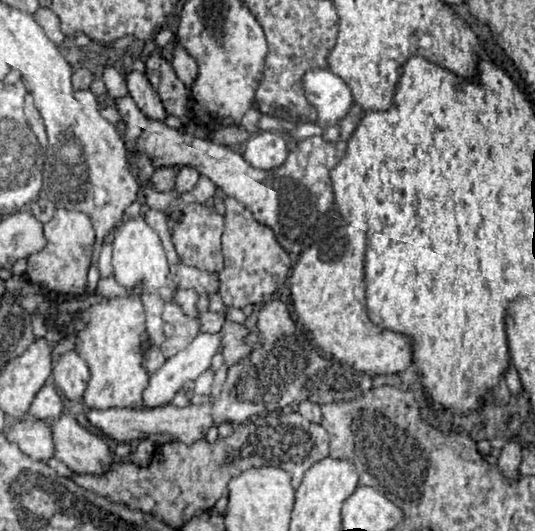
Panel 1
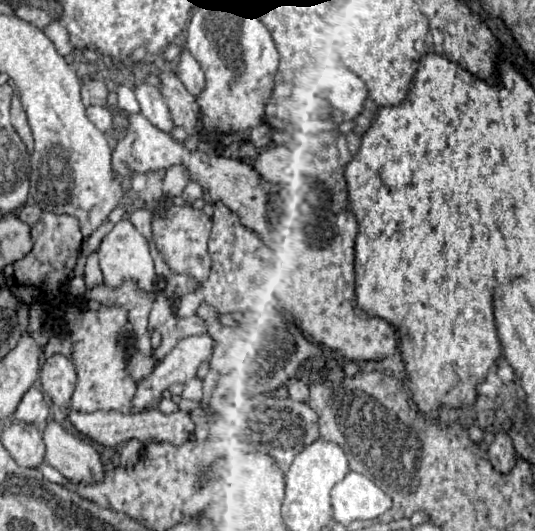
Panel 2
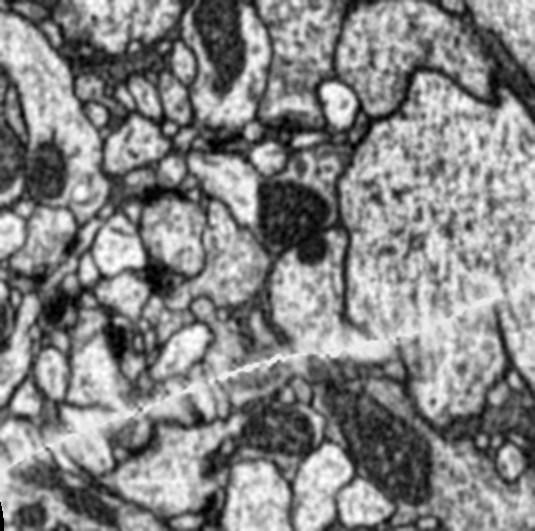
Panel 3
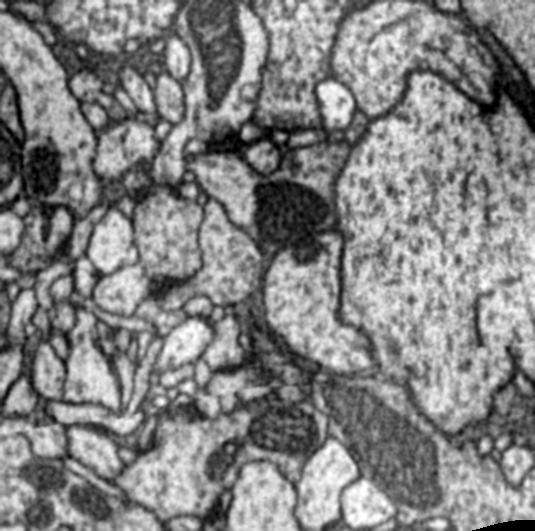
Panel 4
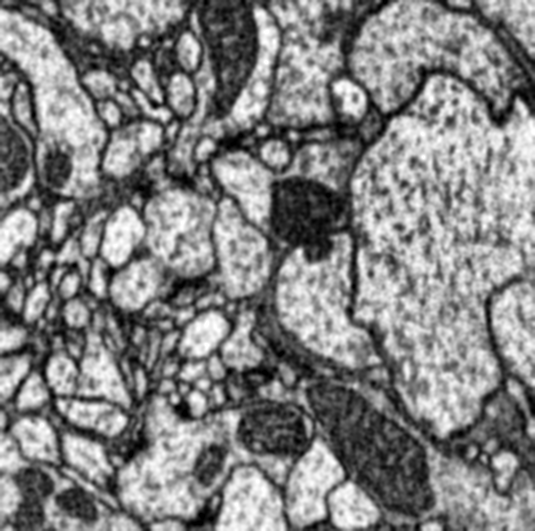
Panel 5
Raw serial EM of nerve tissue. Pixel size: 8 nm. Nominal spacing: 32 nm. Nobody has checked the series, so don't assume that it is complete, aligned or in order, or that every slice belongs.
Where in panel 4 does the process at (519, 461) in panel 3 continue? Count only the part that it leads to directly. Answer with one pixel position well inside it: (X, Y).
(516, 461)

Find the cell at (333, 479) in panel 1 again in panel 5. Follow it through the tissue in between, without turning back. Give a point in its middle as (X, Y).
(318, 471)

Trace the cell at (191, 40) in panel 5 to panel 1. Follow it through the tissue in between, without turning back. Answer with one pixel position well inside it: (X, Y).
(187, 69)

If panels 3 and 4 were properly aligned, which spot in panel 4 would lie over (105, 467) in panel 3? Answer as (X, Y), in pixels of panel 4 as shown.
(109, 468)

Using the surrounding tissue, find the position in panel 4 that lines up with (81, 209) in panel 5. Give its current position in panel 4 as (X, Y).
(69, 212)

